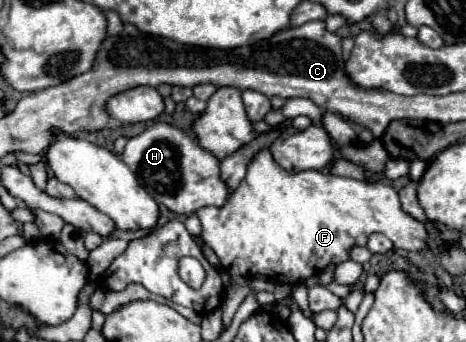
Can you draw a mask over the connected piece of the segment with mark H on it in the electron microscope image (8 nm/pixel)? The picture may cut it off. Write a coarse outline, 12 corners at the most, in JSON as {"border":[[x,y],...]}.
{"border":[[158,121],[122,161],[172,213],[222,207],[220,161]]}

